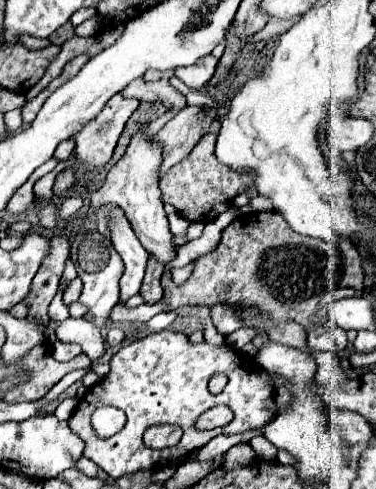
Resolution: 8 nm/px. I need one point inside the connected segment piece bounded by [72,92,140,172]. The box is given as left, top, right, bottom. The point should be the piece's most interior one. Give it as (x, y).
(95, 143)

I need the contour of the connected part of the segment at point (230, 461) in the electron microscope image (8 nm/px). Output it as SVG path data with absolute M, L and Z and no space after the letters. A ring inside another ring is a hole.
M236 444L234 448L230 448L230 450L226 452L224 468L230 470L230 468L236 466L236 464L250 464L254 458L256 458L256 452L252 450L250 444Z

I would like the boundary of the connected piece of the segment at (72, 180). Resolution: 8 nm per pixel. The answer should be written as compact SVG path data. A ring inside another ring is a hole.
M64 170L64 172L58 174L58 178L56 178L56 182L54 182L54 194L62 196L62 194L68 192L74 184L78 184L74 172L72 172L72 170Z

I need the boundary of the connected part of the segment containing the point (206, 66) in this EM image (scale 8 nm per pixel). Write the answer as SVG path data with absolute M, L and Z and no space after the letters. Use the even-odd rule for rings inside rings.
M208 54L206 58L200 58L200 60L198 60L196 64L192 64L192 66L178 68L178 70L176 70L176 78L180 78L188 88L200 90L200 88L212 78L212 74L214 74L214 70L216 70L216 64L218 64L218 60L216 60L212 54Z

